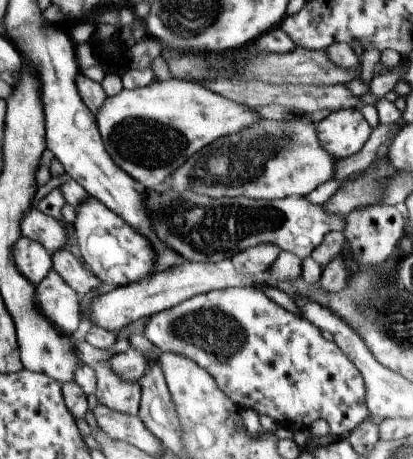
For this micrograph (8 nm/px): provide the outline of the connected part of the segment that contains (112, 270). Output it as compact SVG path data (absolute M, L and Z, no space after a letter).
M90 196L76 206L76 220L72 222L72 226L76 232L81 259L107 289L140 282L155 272L156 252L150 240L132 226L128 226L97 198Z

